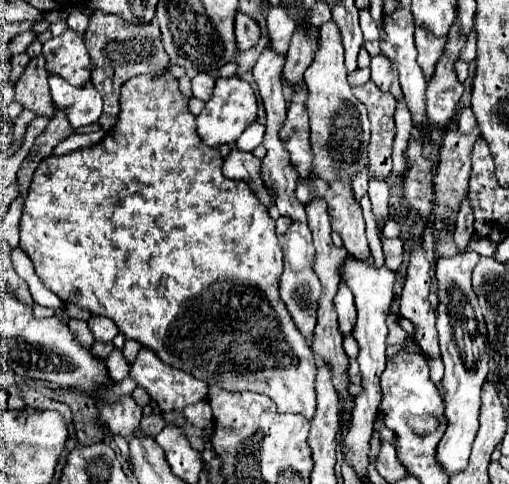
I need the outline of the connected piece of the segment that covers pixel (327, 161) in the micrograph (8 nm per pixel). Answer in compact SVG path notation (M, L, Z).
M331 20L319 30L319 48L311 66L305 70L305 82L309 88L307 110L311 124L311 150L315 156L315 174L323 180L351 180L367 164L369 144L369 118L367 108L353 96L347 82L347 70L343 62L341 30Z

